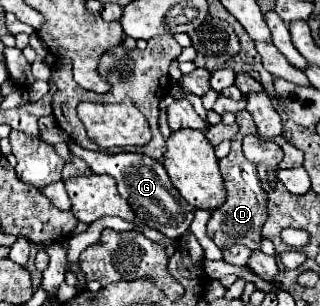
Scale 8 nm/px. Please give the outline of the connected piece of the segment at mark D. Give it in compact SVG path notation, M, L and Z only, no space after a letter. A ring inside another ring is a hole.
M241 110L237 114L237 124L239 124L239 132L231 140L231 152L223 160L219 160L221 174L223 174L225 188L227 188L227 198L219 206L219 210L213 210L213 214L207 222L207 236L221 250L231 244L243 244L249 250L259 250L261 248L261 228L267 218L267 192L261 188L261 180L257 176L253 162L249 162L241 150L243 138L247 134L257 134L257 130L255 130L255 122L247 114L247 110Z

